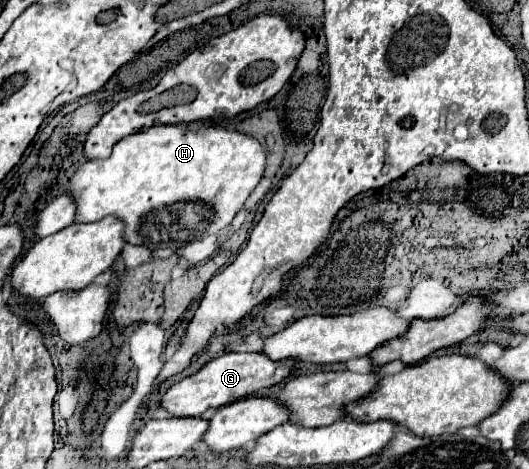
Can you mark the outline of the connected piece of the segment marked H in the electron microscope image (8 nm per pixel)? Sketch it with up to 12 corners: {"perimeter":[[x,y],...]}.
{"perimeter":[[154,125],[70,179],[76,221],[178,249],[228,227],[266,147]]}

